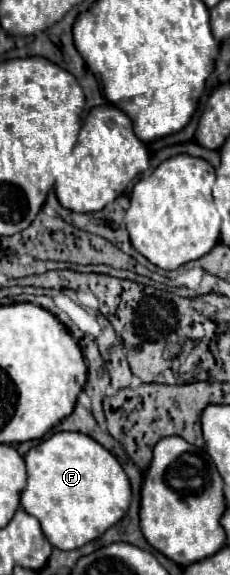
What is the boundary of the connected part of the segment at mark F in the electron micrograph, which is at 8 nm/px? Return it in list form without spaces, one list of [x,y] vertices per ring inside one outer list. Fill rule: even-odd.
[[[60,431],[24,457],[28,485],[22,491],[20,505],[40,521],[40,527],[52,547],[62,551],[78,549],[106,529],[116,525],[130,507],[130,481],[116,457],[82,433]]]

